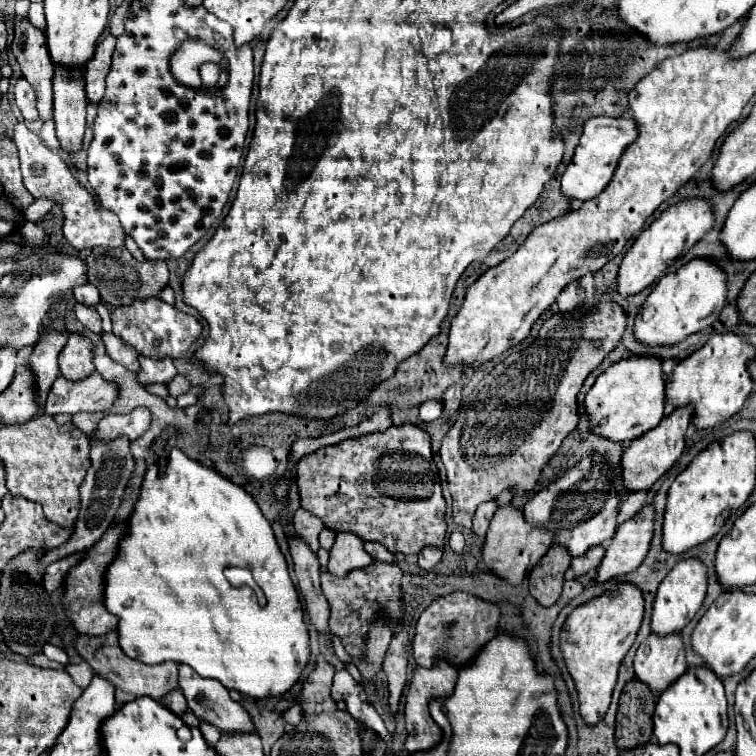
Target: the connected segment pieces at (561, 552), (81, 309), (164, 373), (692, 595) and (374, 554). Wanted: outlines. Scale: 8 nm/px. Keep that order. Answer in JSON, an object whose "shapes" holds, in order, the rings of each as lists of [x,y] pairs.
{"shapes":[[[[551,545],[551,549],[541,557],[539,565],[529,575],[529,593],[543,605],[551,607],[563,589],[563,575],[569,569],[571,557],[561,545]]],[[[75,303],[75,315],[85,325],[87,331],[91,331],[95,335],[101,333],[101,317],[95,311],[95,307],[89,307],[89,305],[83,305],[83,303]]],[[[139,355],[139,371],[137,371],[137,381],[141,385],[147,383],[169,383],[175,375],[177,369],[173,365],[171,359],[151,359],[151,357],[143,357]]],[[[699,559],[679,561],[675,565],[675,569],[671,569],[671,573],[667,575],[667,581],[663,581],[663,585],[659,585],[659,589],[657,589],[655,603],[653,603],[653,615],[651,615],[651,633],[655,633],[657,637],[681,633],[685,629],[685,625],[699,611],[699,607],[705,599],[705,591],[707,591],[705,565]]],[[[371,541],[364,542],[364,549],[374,560],[385,563],[393,563],[394,560],[396,561],[395,556],[380,543]]]]}

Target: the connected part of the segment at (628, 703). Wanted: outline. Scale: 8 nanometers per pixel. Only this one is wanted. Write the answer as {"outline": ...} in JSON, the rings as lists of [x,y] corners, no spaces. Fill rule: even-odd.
{"outline":[[[637,679],[629,681],[621,693],[617,709],[615,743],[621,749],[633,749],[651,741],[651,717],[655,709],[653,693]]]}

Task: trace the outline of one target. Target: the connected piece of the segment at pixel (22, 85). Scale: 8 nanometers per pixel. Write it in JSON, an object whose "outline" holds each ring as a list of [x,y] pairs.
{"outline":[[[21,77],[15,83],[15,103],[21,109],[25,121],[37,121],[37,109],[35,109],[35,91],[31,85]]]}

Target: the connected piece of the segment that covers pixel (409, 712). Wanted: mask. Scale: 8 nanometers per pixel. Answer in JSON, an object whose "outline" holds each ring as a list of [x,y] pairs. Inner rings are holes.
{"outline":[[[439,661],[433,669],[415,669],[413,673],[413,679],[411,679],[411,685],[409,685],[409,691],[407,691],[407,703],[405,703],[405,721],[407,721],[407,741],[405,741],[405,749],[409,753],[415,753],[415,751],[425,751],[425,749],[431,749],[435,747],[437,743],[441,743],[443,739],[443,731],[441,727],[431,719],[429,715],[429,703],[433,699],[445,699],[453,693],[455,689],[455,683],[457,683],[457,669],[445,661]]]}

